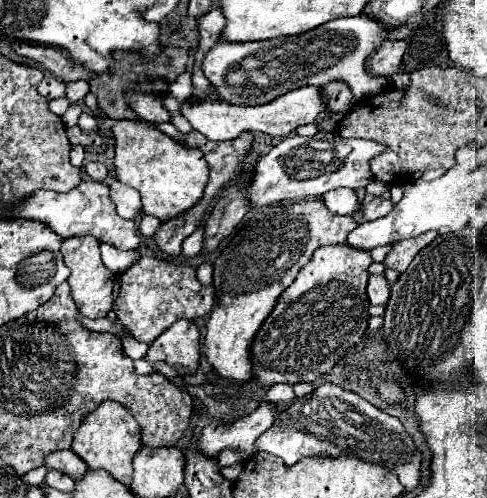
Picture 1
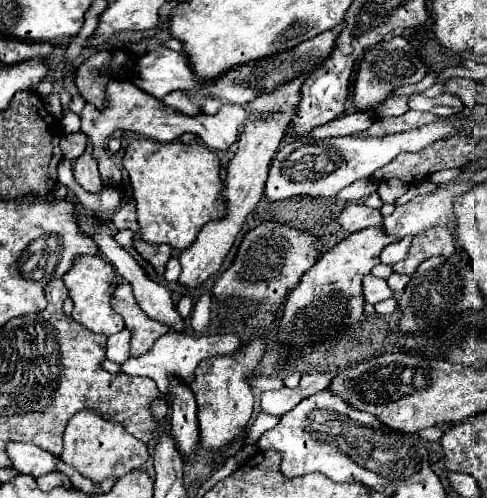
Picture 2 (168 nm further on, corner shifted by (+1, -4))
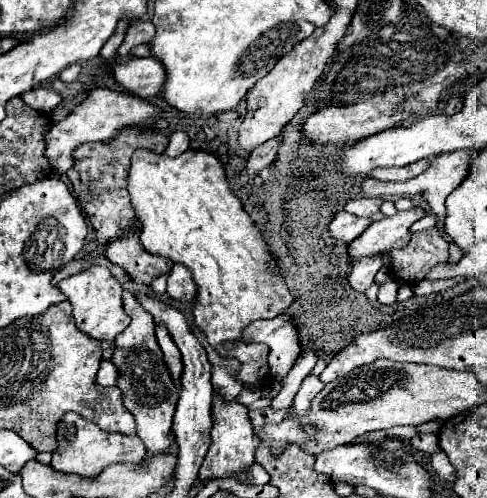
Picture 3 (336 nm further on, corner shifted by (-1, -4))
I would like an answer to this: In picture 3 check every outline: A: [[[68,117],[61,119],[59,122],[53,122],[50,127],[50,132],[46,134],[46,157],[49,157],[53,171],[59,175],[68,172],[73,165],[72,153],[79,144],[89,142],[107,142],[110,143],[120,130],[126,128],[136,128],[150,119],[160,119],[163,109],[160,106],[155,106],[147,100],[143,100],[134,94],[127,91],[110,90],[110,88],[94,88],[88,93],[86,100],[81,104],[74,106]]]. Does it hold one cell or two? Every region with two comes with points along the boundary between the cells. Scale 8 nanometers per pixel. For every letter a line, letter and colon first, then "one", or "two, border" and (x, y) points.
A: one

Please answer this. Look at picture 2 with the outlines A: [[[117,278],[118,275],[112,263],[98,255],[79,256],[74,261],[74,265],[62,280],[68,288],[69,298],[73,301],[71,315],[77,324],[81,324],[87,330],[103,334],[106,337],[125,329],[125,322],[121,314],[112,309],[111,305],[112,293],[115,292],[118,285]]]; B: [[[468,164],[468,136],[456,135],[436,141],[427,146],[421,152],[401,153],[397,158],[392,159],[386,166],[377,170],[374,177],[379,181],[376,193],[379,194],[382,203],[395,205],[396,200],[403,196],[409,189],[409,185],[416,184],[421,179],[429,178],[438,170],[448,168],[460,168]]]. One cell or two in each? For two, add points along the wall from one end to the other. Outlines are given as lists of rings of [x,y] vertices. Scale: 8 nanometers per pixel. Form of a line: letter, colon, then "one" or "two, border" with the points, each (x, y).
A: one
B: two, border (379, 182), (391, 177), (397, 177), (408, 185)

